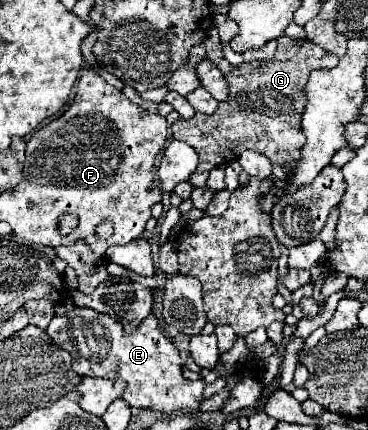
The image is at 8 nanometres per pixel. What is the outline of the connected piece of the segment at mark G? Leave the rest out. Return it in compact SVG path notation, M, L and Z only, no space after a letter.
M215 26L203 44L207 58L217 64L229 82L229 98L221 102L211 116L195 114L191 120L177 120L171 126L173 138L191 144L199 154L199 168L189 182L193 186L205 186L205 180L213 168L237 160L243 150L257 150L269 156L273 164L285 164L289 160L297 162L297 156L301 156L301 146L305 144L305 136L301 136L301 112L305 110L303 88L307 78L313 70L333 68L339 58L309 40L283 36L277 40L279 48L275 58L233 66L223 58Z

